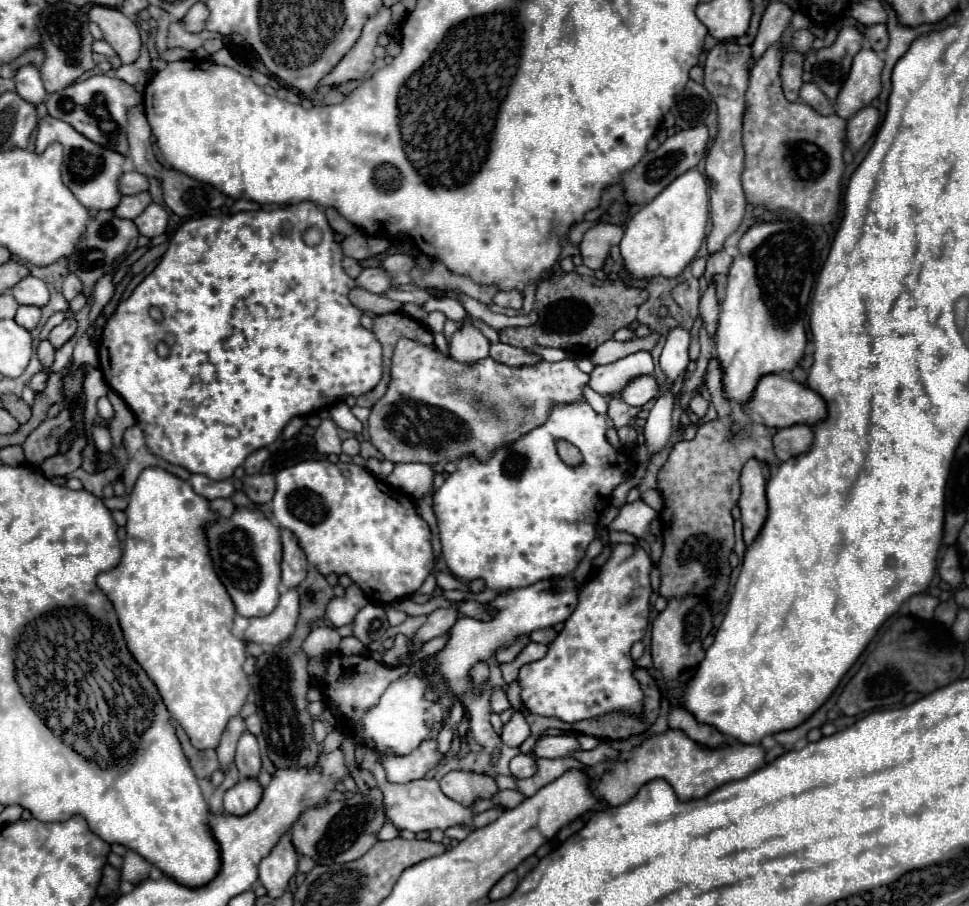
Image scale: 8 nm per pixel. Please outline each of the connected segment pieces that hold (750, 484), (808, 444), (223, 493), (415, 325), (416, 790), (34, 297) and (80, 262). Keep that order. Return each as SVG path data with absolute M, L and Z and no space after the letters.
M750 459L740 475L742 495L740 511L744 525L744 543L752 545L760 535L766 517L768 517L768 499L766 499L766 479L762 475L762 465L756 459Z
M792 425L788 429L780 429L774 435L774 451L780 461L788 461L796 455L808 453L814 443L814 431L808 425Z
M192 475L190 477L190 485L192 485L192 489L198 495L202 495L202 497L206 497L210 501L218 499L218 497L230 499L234 495L234 485L228 479L224 479L224 481L212 481L206 475Z
M384 313L384 315L376 315L374 317L374 327L372 331L376 333L378 341L384 347L384 367L386 367L386 375L390 377L390 359L392 359L392 351L394 345L400 337L408 337L408 339L416 339L420 343L428 343L432 345L432 333L428 331L426 325L422 325L420 321L404 315L404 313Z
M358 747L356 749L356 757L362 759L362 765L372 771L372 775L376 777L378 781L378 787L382 789L384 793L384 811L386 811L386 821L392 823L396 829L408 829L412 833L420 833L420 831L432 831L432 829L448 829L448 827L454 827L454 825L472 825L472 827L484 827L486 823L492 823L496 820L496 817L500 815L498 809L490 809L490 811L484 811L480 815L472 815L472 811L452 799L448 799L440 787L438 787L438 781L436 779L418 779L418 781L410 781L410 783L390 783L386 779L386 773L384 773L384 767L376 761L376 757L366 751L364 747Z
M24 277L20 283L16 283L10 293L14 295L14 299L20 303L20 305L36 305L36 307L44 307L44 303L48 303L50 299L50 293L48 293L48 287L42 279L38 277Z
M100 211L96 215L96 219L92 219L84 231L84 235L80 237L76 249L72 255L66 257L68 269L82 281L82 295L86 299L92 299L92 289L96 287L98 279L106 273L110 273L112 269L116 269L118 259L126 253L130 239L138 239L138 231L136 225L128 219L116 219L116 215L112 215L114 211Z

